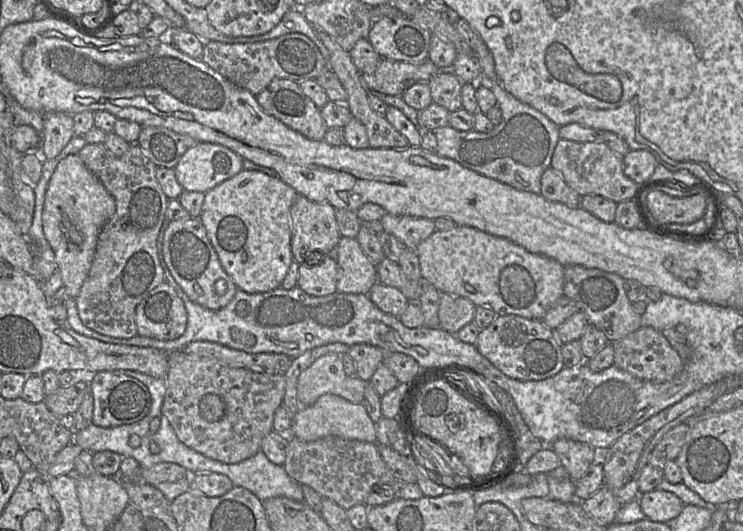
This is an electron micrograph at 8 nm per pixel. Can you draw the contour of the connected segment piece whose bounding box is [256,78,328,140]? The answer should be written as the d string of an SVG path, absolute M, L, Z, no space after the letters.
M275 78L256 95L260 106L289 128L311 140L323 140L328 130L320 109L305 95L299 83Z

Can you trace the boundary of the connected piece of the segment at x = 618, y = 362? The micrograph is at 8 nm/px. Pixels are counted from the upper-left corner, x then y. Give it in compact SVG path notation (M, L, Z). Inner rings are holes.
M641 326L626 337L612 342L614 346L614 365L633 376L657 383L667 382L680 374L685 361L671 346L661 331L653 327Z

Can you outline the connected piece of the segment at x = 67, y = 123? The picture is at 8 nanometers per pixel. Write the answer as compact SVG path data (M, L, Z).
M51 112L43 117L41 140L42 158L53 159L59 155L74 136L73 115Z

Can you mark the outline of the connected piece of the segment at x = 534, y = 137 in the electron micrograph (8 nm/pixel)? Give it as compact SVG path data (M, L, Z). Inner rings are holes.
M499 81L479 82L490 87L502 112L502 120L488 133L460 131L450 125L433 130L437 154L451 158L484 176L506 183L517 190L541 194L541 176L551 166L554 149L560 140L559 126L537 109L506 91Z

